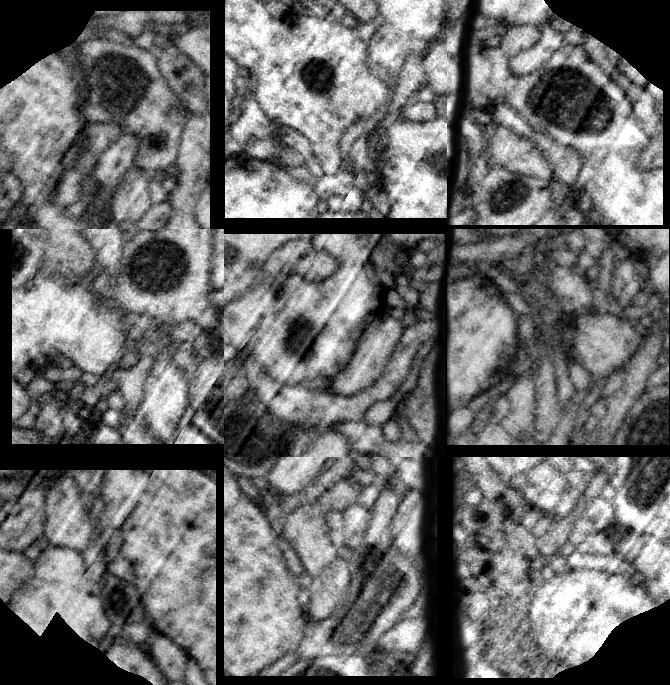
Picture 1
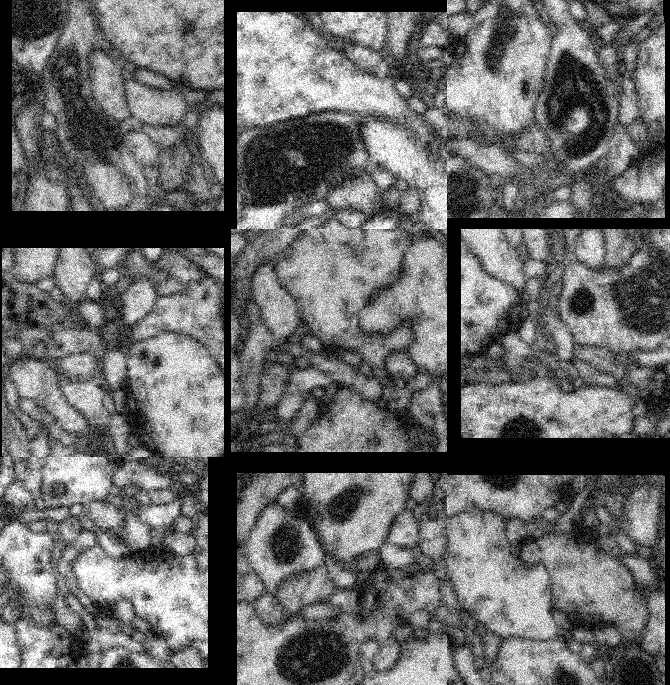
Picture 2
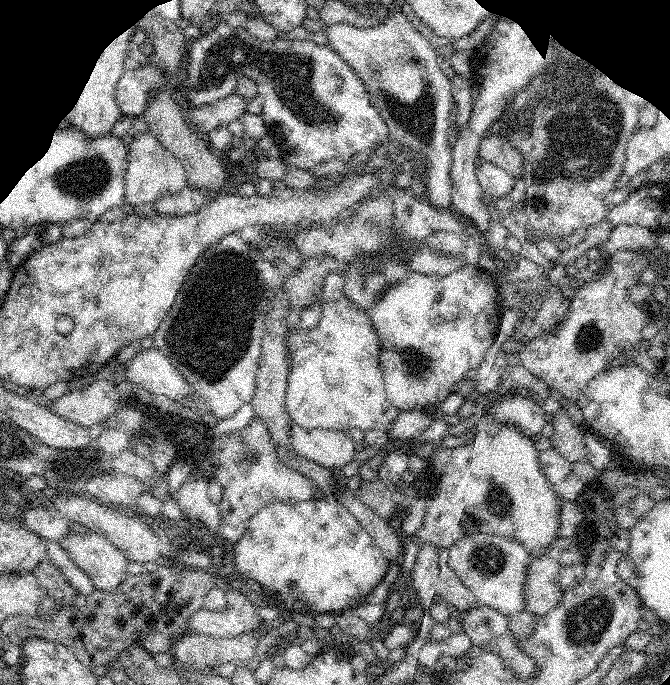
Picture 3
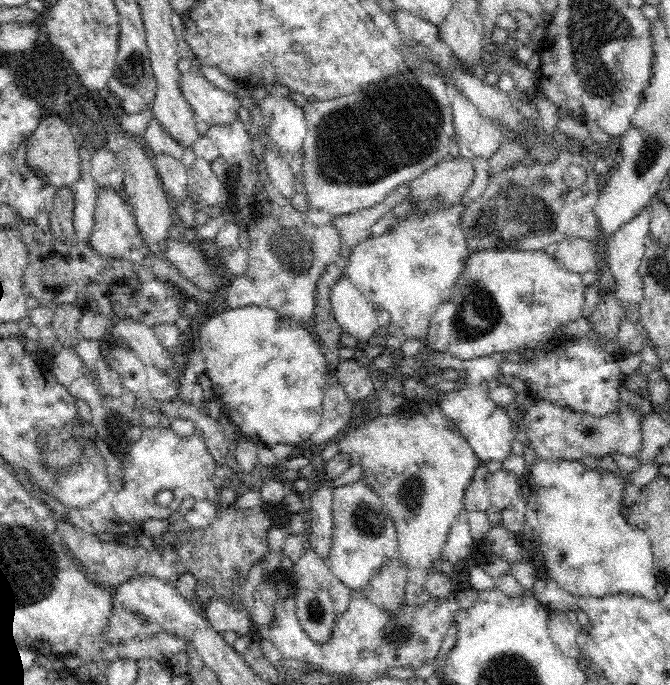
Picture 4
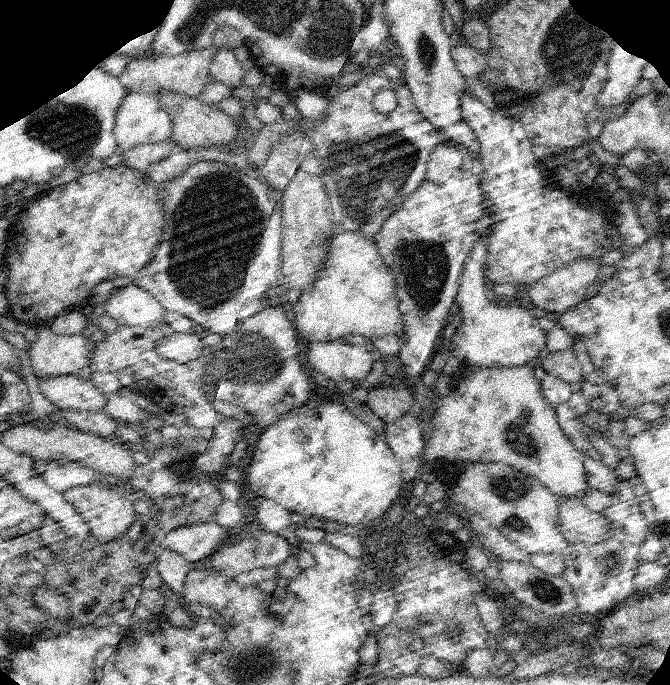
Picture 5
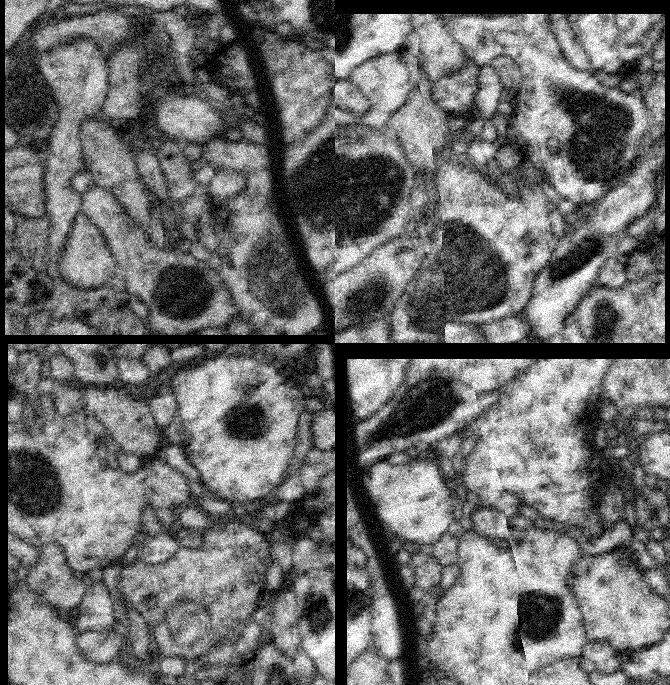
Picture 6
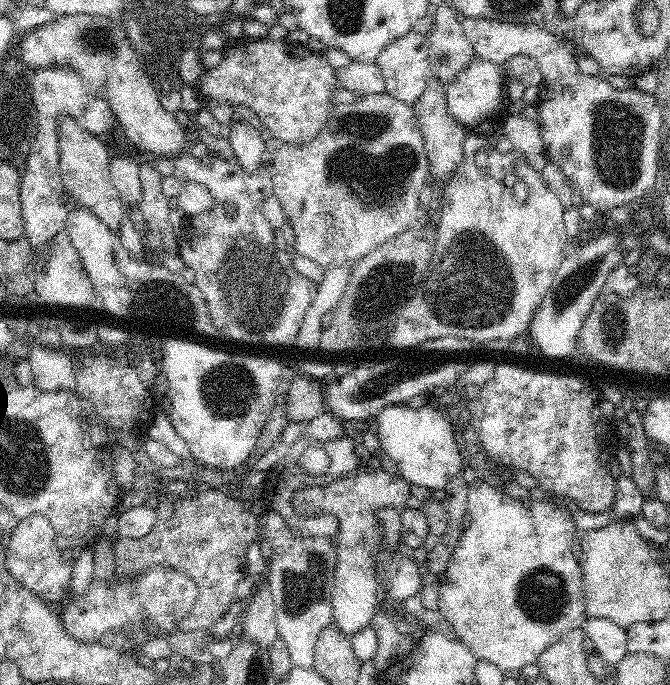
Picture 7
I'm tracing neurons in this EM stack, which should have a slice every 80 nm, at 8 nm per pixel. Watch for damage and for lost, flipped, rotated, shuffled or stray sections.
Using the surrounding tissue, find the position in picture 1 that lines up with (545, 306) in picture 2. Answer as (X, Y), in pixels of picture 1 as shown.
(184, 165)

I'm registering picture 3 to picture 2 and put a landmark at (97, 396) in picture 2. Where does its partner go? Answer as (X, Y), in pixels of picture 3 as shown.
(251, 612)

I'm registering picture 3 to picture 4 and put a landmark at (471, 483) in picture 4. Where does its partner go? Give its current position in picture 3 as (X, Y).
(536, 460)

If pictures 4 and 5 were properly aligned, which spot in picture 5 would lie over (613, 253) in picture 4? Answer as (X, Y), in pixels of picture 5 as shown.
(469, 125)

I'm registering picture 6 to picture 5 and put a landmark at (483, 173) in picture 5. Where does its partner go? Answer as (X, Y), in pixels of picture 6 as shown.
(546, 368)

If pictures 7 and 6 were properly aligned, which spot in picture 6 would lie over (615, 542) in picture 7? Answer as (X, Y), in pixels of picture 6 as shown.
(611, 568)

